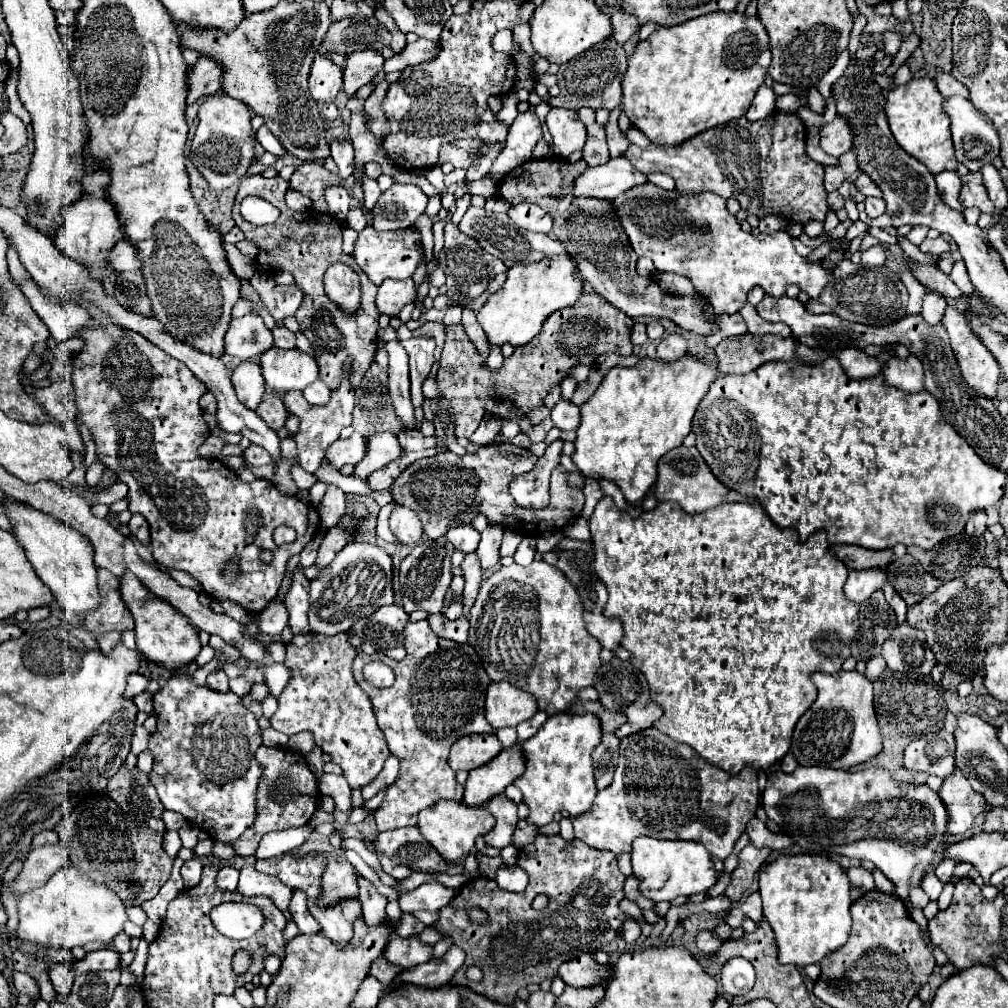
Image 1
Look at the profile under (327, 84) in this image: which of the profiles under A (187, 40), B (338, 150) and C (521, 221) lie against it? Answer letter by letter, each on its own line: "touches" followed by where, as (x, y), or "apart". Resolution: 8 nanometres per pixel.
A: touches (307, 80)
B: apart
C: apart

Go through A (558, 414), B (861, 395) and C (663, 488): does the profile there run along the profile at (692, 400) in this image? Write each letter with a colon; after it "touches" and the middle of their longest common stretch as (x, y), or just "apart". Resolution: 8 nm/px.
A: touches (580, 418)
B: touches (700, 401)
C: touches (660, 459)

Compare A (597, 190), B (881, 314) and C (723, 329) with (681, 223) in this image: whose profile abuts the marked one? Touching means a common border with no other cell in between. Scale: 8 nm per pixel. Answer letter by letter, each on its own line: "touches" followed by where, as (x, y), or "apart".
A: touches (630, 188)
B: touches (824, 287)
C: touches (727, 313)

